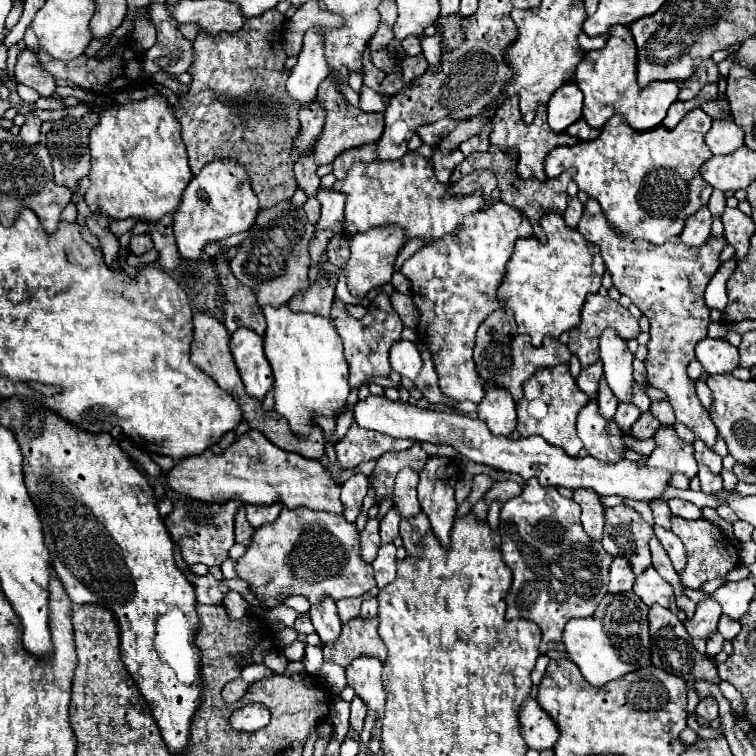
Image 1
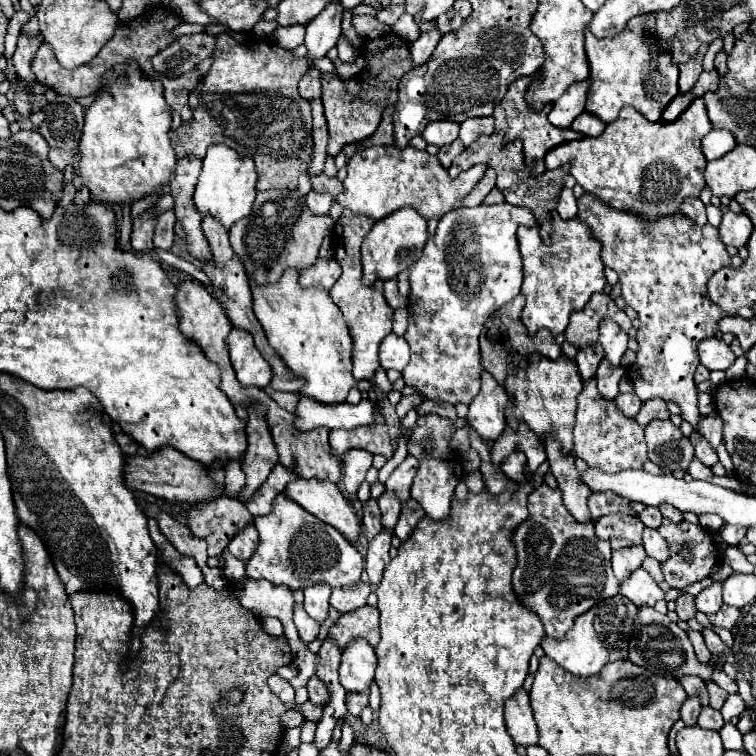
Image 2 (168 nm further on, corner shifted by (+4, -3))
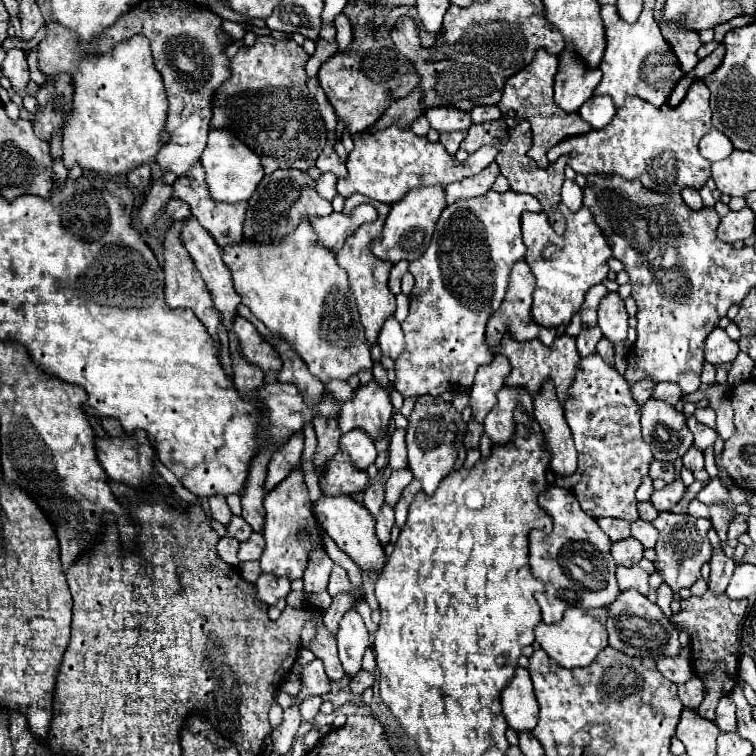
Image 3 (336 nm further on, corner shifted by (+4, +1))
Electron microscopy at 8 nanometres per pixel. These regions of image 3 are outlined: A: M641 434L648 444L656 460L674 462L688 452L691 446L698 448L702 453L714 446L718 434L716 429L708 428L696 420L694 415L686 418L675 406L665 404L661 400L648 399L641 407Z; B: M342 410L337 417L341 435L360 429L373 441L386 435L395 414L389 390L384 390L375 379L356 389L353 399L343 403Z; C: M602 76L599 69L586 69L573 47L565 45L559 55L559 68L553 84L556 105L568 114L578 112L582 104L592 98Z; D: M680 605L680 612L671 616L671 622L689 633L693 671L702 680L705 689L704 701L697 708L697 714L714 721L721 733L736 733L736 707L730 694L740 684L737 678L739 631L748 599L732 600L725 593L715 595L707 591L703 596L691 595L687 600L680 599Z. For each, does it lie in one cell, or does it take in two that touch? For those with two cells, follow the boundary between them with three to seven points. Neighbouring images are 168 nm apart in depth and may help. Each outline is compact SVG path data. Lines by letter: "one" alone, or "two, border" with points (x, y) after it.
A: two, border (687, 418), (685, 421), (687, 428), (692, 434), (693, 445)
B: one
C: one
D: two, border (729, 695), (724, 695), (716, 704), (713, 720)

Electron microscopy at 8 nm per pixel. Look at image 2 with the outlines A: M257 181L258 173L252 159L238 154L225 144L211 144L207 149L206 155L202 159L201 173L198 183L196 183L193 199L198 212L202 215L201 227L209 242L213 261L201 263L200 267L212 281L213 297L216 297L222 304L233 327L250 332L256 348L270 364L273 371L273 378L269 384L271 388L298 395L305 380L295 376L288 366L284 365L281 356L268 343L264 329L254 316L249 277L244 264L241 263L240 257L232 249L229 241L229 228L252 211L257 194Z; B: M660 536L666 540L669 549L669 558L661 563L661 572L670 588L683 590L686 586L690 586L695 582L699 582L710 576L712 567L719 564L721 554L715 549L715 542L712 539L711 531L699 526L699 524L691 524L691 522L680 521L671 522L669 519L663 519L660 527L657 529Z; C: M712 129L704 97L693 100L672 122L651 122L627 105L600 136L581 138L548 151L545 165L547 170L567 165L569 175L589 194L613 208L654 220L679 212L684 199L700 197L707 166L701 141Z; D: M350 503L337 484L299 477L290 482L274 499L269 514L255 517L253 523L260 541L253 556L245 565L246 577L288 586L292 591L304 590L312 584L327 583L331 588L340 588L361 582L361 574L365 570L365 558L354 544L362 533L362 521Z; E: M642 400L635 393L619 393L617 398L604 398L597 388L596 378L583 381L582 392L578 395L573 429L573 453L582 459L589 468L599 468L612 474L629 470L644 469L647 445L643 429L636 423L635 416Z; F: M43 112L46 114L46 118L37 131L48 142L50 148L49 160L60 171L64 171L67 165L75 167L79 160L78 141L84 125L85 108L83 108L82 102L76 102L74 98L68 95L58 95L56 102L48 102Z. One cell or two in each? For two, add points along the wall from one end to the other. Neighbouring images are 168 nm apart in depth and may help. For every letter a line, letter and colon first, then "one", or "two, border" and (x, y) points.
A: two, border (202, 215), (209, 214), (215, 217), (228, 229)
B: one
C: one
D: two, border (283, 492), (315, 517), (332, 525), (353, 545)
E: two, border (615, 399), (616, 406), (625, 415), (634, 418)
F: one

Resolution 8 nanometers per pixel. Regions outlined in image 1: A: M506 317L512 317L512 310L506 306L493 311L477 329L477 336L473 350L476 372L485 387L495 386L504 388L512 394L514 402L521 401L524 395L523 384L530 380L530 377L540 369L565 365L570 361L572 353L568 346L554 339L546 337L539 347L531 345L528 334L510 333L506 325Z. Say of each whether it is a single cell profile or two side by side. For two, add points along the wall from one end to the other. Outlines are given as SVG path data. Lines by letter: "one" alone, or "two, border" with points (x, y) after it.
A: one

